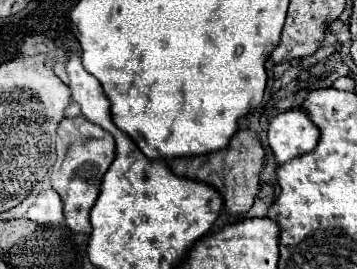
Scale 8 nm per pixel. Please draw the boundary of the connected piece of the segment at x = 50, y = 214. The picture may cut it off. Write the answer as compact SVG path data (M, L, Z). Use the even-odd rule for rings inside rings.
M44 190L38 194L38 198L34 200L34 204L28 208L26 218L38 224L58 224L64 220L62 214L62 200L60 196L56 196L56 192Z

